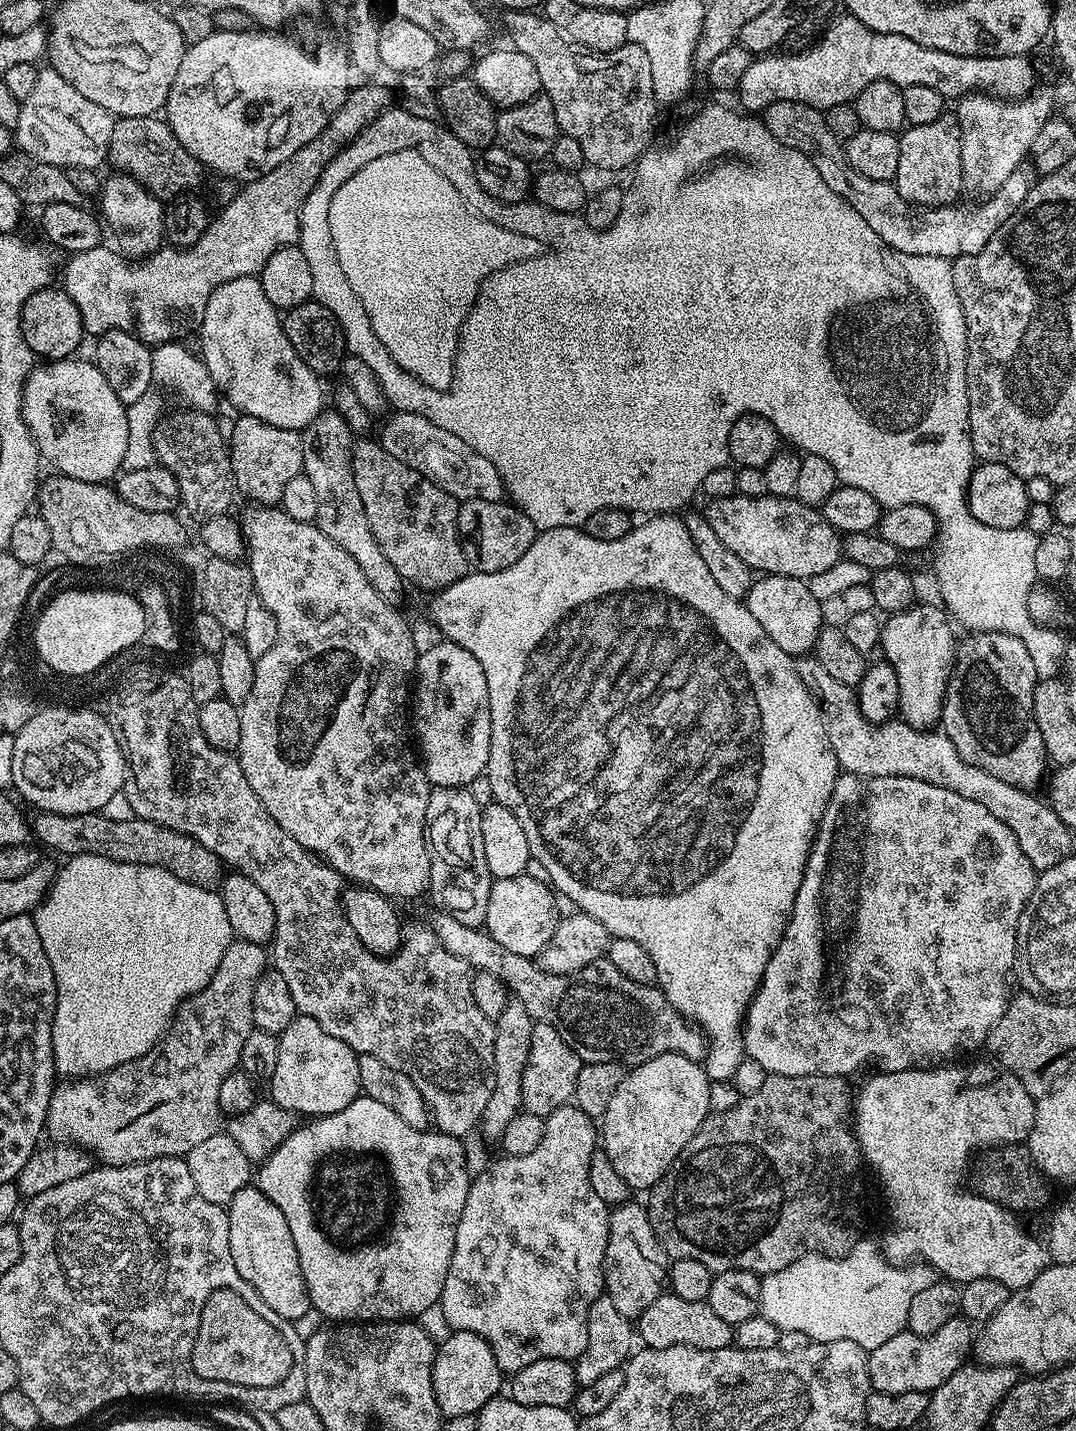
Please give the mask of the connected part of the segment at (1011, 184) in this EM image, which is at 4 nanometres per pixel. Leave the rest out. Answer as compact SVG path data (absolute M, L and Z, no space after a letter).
M778 100L765 108L762 119L770 134L778 138L786 146L806 154L814 162L818 174L826 181L826 186L834 190L858 214L862 214L866 226L886 242L894 250L902 254L918 254L919 256L933 256L943 260L957 260L960 256L973 256L994 238L998 226L1026 202L1026 194L1036 185L1038 173L1031 163L1020 164L1001 184L995 185L989 194L988 200L981 204L944 204L940 208L921 208L918 204L906 202L902 194L898 194L895 183L887 180L875 180L866 178L866 174L858 174L854 166L844 153L844 144L834 135L830 134L830 126L826 126L824 112L818 108L812 108L808 104L799 104L789 100Z

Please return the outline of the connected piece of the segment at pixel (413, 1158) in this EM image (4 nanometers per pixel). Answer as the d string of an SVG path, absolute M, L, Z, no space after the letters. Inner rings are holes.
M363 1094L356 1097L354 1102L350 1102L350 1106L346 1106L346 1110L338 1110L338 1114L330 1114L329 1116L321 1116L319 1118L309 1119L307 1122L301 1123L286 1138L286 1142L282 1142L282 1146L278 1146L278 1150L274 1150L274 1154L270 1154L267 1160L259 1165L258 1171L254 1176L255 1187L262 1190L262 1194L266 1194L266 1198L270 1198L270 1202L274 1202L274 1206L278 1206L278 1210L282 1210L282 1215L286 1217L286 1226L290 1226L290 1234L294 1234L294 1246L298 1246L298 1262L302 1266L302 1274L308 1283L308 1296L312 1299L312 1308L319 1312L321 1317L330 1319L332 1322L379 1322L382 1320L406 1320L409 1318L419 1317L422 1310L426 1310L430 1306L438 1303L442 1294L442 1286L446 1282L446 1270L450 1270L450 1258L454 1254L454 1238L456 1237L456 1227L462 1218L462 1210L466 1206L466 1194L470 1183L467 1174L466 1162L464 1161L464 1146L457 1137L448 1136L445 1132L439 1130L425 1130L423 1128L415 1128L402 1122L402 1118L398 1118L398 1114L394 1114L394 1110L390 1110L390 1106L382 1106L382 1102L378 1102L374 1098Z

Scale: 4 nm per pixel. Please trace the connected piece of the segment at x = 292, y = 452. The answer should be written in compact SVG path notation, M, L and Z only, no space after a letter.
M243 414L235 417L236 425L230 432L230 451L232 454L232 477L236 479L237 489L249 496L249 501L260 506L276 506L288 492L292 479L304 471L304 437L294 430L282 430L282 426L270 426L270 422L262 422L262 418L254 418Z

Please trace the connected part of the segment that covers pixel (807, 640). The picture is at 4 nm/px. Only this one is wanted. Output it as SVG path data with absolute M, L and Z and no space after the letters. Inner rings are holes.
M761 575L753 579L752 586L748 591L746 603L750 614L758 618L762 630L774 643L782 646L782 650L793 658L804 658L815 649L820 629L825 627L822 601L810 594L807 583L793 576L770 576Z

